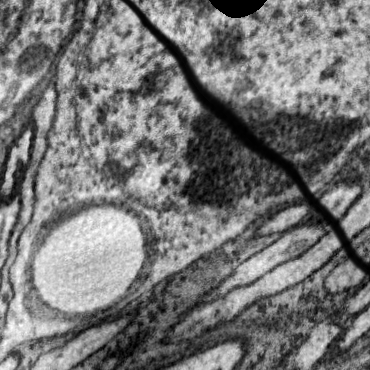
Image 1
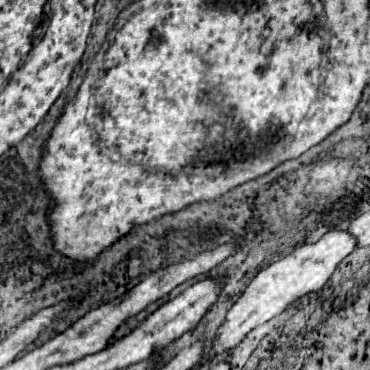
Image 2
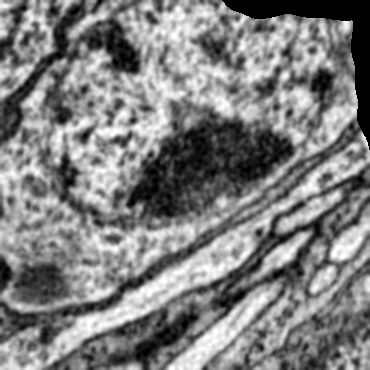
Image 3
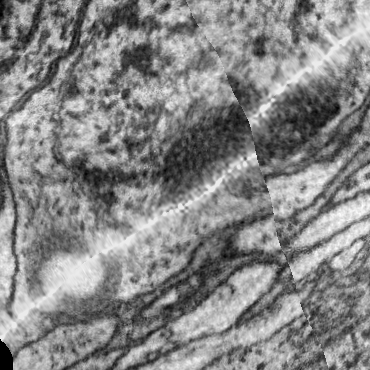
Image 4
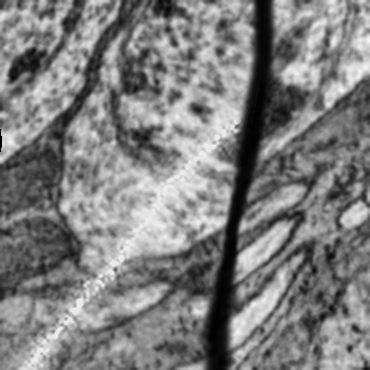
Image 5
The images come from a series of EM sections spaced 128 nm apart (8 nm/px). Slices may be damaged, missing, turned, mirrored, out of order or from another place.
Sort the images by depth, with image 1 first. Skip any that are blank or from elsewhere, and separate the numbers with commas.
1, 4, 3, 5, 2

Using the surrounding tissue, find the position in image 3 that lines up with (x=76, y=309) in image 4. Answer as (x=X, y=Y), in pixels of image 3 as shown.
(x=35, y=318)

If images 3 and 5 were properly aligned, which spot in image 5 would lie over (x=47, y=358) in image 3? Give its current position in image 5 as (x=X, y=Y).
(x=122, y=318)

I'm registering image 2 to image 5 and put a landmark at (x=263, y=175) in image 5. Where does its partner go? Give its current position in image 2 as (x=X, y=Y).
(x=260, y=198)

